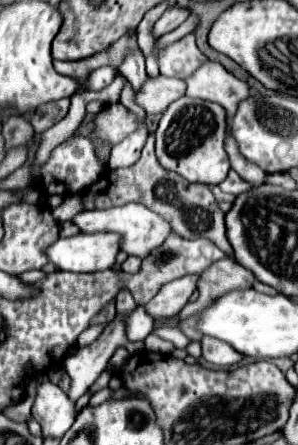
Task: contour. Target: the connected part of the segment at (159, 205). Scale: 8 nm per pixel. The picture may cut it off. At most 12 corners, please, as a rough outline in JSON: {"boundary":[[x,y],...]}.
{"boundary":[[154,155],[86,187],[86,209],[144,203],[184,239],[232,257],[208,185],[186,183]]}

